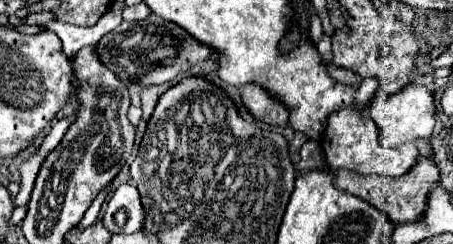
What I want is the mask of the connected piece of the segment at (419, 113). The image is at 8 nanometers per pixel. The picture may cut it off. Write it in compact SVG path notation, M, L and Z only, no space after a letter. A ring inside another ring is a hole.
M412 81L406 89L402 89L394 97L388 97L388 99L374 97L372 105L368 107L368 114L374 119L379 129L378 139L386 147L396 147L396 145L402 145L406 141L414 143L418 139L422 139L430 145L432 131L434 131L434 125L436 125L436 119L434 119L436 105L434 105L434 97L428 93L428 89L418 85L416 81Z

